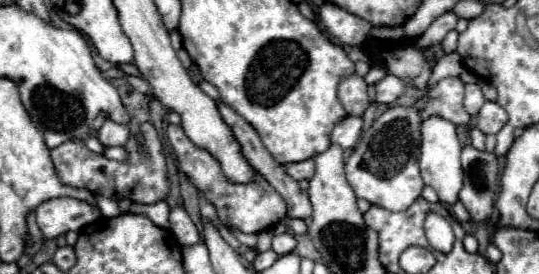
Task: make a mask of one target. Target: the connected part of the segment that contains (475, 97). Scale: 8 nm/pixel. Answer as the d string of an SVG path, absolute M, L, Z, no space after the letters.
M466 83L466 97L464 97L464 107L470 115L476 115L484 103L484 95L478 87L478 83Z

